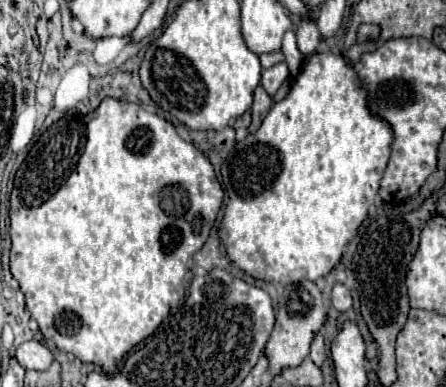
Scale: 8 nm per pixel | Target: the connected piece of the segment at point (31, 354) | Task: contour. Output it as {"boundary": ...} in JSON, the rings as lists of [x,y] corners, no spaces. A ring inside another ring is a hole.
{"boundary":[[[38,340],[20,344],[16,350],[16,358],[26,370],[46,370],[54,362],[54,354],[50,352],[50,348]]]}

